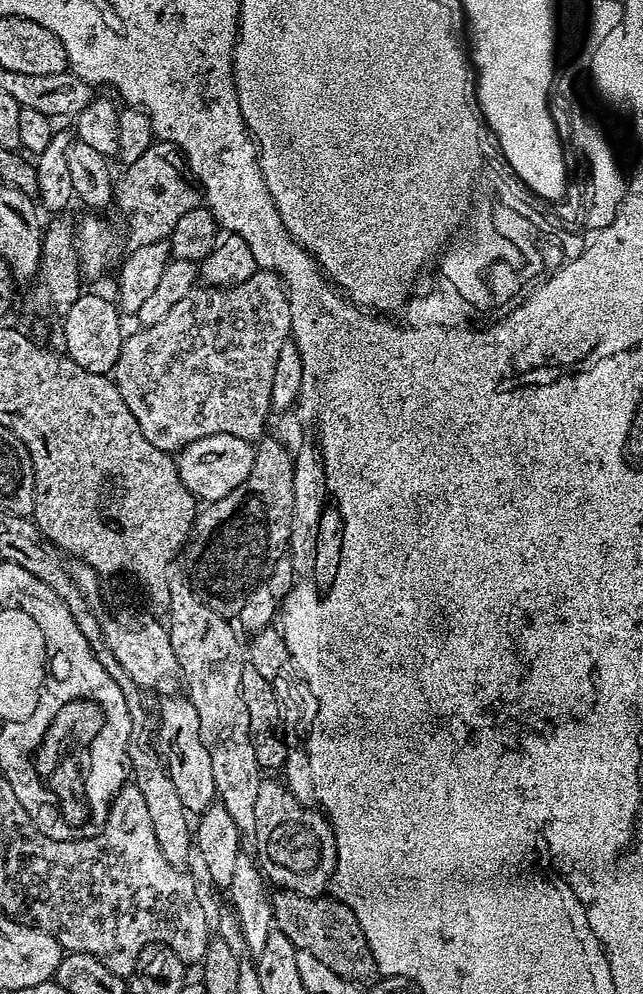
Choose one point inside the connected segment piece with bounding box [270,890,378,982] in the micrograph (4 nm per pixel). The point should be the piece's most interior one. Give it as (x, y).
(319, 925)

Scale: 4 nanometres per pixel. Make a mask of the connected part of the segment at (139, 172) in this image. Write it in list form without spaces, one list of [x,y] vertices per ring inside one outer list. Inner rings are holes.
[[[154,142],[138,162],[123,171],[114,184],[114,209],[124,219],[129,249],[167,241],[178,220],[201,203],[201,193],[192,192],[193,181],[186,175],[186,161],[175,143]]]

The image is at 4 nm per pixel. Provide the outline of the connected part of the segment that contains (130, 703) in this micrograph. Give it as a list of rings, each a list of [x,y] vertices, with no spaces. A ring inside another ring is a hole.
[[[132,688],[132,692],[122,692],[126,710],[130,713],[130,737],[127,743],[128,763],[131,766],[137,788],[142,790],[146,808],[154,825],[155,838],[162,854],[171,865],[183,867],[194,846],[194,834],[188,813],[178,798],[178,790],[170,779],[167,760],[161,752],[158,739],[160,732],[160,705],[157,697],[152,698],[143,688]],[[188,820],[189,822],[188,822]]]

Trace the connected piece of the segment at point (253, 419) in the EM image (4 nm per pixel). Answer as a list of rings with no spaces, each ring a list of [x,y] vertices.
[[[258,270],[246,282],[232,284],[229,288],[213,288],[211,286],[197,286],[193,288],[182,302],[176,303],[166,315],[154,322],[149,328],[141,327],[140,332],[125,335],[121,353],[118,354],[117,364],[114,369],[114,379],[118,390],[122,394],[122,402],[129,407],[131,414],[138,421],[142,434],[146,435],[154,446],[163,452],[178,452],[186,445],[216,434],[232,434],[238,438],[251,442],[259,441],[265,433],[268,416],[272,414],[272,387],[274,386],[274,366],[278,366],[278,354],[282,354],[282,346],[292,335],[292,315],[288,293],[275,272]]]

